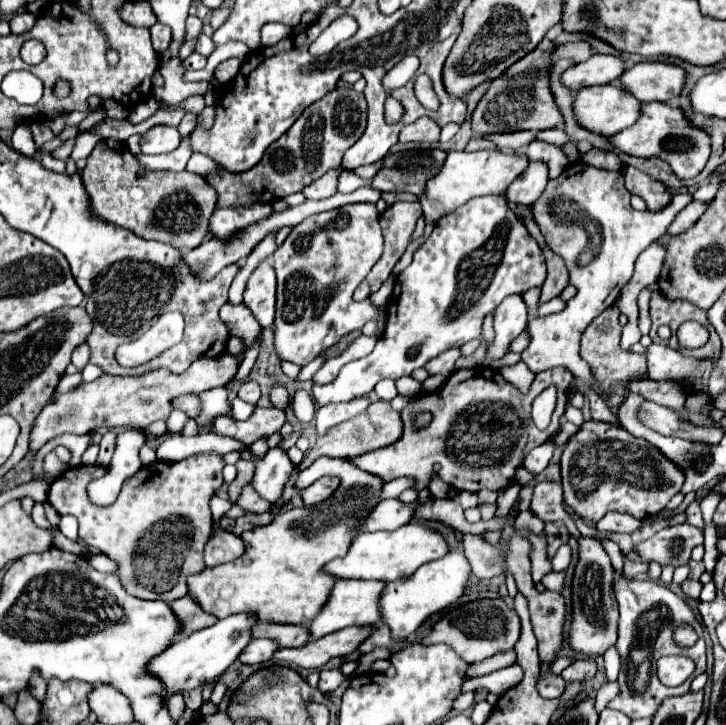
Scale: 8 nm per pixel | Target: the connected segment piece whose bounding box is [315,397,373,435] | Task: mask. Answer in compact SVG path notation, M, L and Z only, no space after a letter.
M357 397L353 401L347 403L333 403L333 405L323 405L319 407L319 411L315 413L315 421L317 421L317 435L325 435L327 429L363 413L373 401L369 397Z

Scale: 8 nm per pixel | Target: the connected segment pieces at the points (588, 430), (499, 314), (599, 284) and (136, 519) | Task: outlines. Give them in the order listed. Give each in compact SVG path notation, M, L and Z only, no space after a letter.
M587 421L581 427L581 431L573 439L569 439L561 457L561 477L563 477L563 501L581 519L591 523L597 523L609 511L629 513L635 519L651 517L665 509L671 497L681 491L681 485L685 481L685 473L681 473L681 469L677 469L677 465L673 465L673 461L669 461L659 449L653 449L653 445L627 433L621 427L601 421Z
M509 295L503 299L503 303L495 309L495 339L487 347L487 355L483 359L483 365L489 367L493 361L499 361L509 351L511 341L525 329L527 325L527 307L521 299L521 295Z
M569 163L563 173L549 181L545 193L531 205L531 215L539 225L549 249L567 265L571 285L577 287L577 295L567 301L563 313L539 317L529 323L531 343L521 353L523 361L533 373L563 365L577 379L593 383L589 365L579 357L579 341L591 321L609 305L613 289L617 295L633 275L633 263L641 251L667 233L677 213L693 201L691 193L675 195L673 201L657 213L635 211L629 205L629 191L625 189L623 175L619 171L595 169L587 163Z
M199 453L187 459L167 463L155 461L153 465L141 467L133 477L123 483L119 499L109 507L97 507L89 503L87 497L87 483L97 479L101 473L107 471L103 465L77 465L65 471L49 489L47 501L55 507L59 515L73 515L79 521L79 539L107 555L117 563L117 575L121 579L123 589L137 597L137 599L159 599L171 603L179 597L187 595L185 577L191 573L199 573L205 569L203 563L203 547L213 531L211 507L209 499L217 493L223 485L223 455L219 453Z

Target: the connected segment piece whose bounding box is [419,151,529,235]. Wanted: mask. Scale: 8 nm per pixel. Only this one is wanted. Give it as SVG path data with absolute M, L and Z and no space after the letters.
M449 151L447 159L437 173L437 177L431 177L425 183L425 193L419 197L419 203L425 213L425 223L427 229L425 233L429 235L435 227L435 223L453 213L457 207L465 205L473 197L483 197L483 195L501 195L513 179L525 171L529 165L527 157L517 155L517 153L503 153L503 151L477 151L477 153L467 153L467 151Z

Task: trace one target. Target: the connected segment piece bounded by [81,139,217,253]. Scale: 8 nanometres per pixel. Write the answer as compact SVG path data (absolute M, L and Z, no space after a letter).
M101 139L81 171L93 215L121 229L129 229L131 233L137 233L137 237L173 245L181 253L195 249L209 235L209 217L217 207L215 189L201 179L201 175L189 171L155 171L143 175L143 179L137 171L139 163L125 143Z

